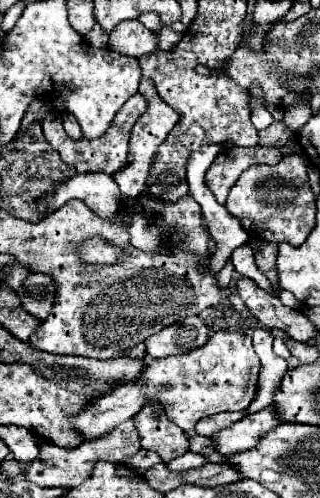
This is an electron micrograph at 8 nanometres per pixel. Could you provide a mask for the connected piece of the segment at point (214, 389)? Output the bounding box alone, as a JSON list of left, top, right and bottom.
[68,332,260,442]

